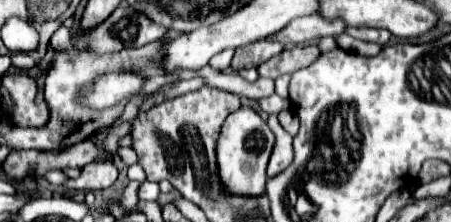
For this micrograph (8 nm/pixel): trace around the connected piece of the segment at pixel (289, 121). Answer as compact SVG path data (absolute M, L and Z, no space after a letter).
M290 109L290 111L282 111L280 115L278 115L278 121L280 121L280 125L290 133L290 135L296 135L298 133L298 117L296 117L296 113Z

